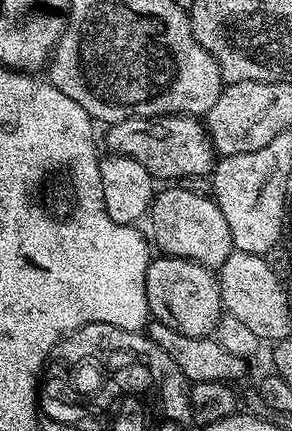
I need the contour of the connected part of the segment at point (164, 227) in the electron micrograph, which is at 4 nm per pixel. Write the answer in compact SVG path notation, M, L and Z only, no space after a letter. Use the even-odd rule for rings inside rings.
M175 184L172 190L160 189L156 193L149 211L150 218L150 237L156 247L159 245L163 249L160 251L166 257L184 258L208 268L218 268L225 264L232 252L229 224L225 224L225 216L221 216L221 208L217 208L214 197L193 196L193 192L185 192Z

